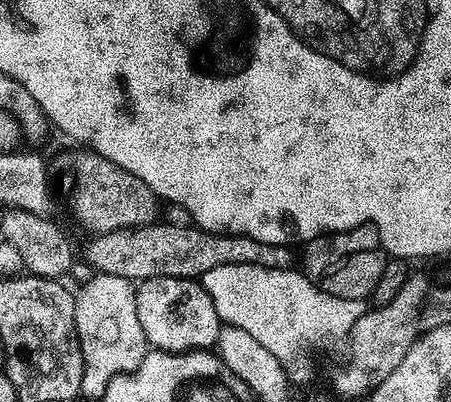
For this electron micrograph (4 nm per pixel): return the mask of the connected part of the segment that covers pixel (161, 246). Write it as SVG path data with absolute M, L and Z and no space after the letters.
M138 225L135 229L118 229L112 233L100 233L90 238L87 245L87 261L95 273L121 275L133 283L148 281L150 277L190 277L202 279L213 267L249 263L274 269L290 269L293 261L288 246L261 243L245 235L210 233L187 225Z

